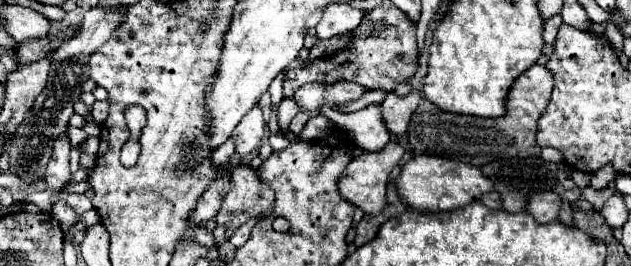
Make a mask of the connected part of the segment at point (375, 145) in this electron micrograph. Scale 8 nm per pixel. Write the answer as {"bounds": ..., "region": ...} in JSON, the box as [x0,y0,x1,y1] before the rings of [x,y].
{"bounds":[320,105,392,151],"region":[[[368,105],[348,115],[330,111],[329,107],[322,107],[320,111],[323,115],[328,115],[338,127],[346,129],[354,143],[364,151],[378,151],[392,139],[382,117],[382,105]]]}

